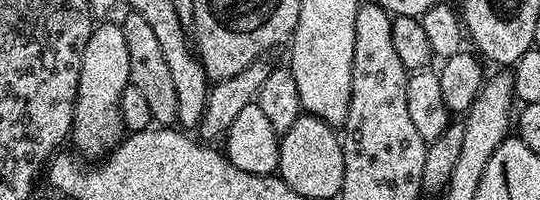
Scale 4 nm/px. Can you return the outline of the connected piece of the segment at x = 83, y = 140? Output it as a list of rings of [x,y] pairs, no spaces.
[[[113,20],[94,25],[79,64],[79,88],[73,113],[71,142],[77,145],[75,150],[78,155],[86,159],[93,158],[89,160],[106,157],[127,134],[119,112],[119,100],[131,84],[131,59],[127,56],[127,36],[123,36],[123,28],[116,21],[109,21]]]

